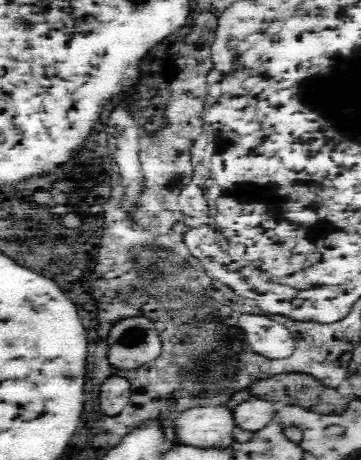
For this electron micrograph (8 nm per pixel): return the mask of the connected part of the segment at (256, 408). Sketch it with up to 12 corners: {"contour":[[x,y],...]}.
{"contour":[[249,399],[235,407],[233,419],[245,431],[261,431],[275,405]]}

